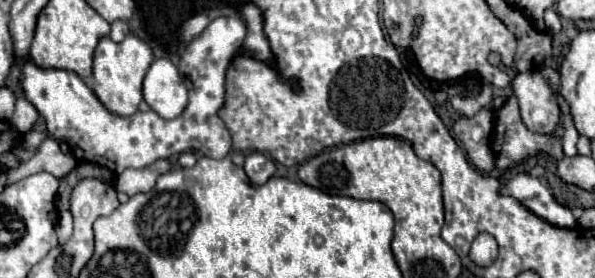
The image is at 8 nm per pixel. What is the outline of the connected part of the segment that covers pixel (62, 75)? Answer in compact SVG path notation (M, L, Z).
M240 16L214 18L200 36L196 36L184 56L188 78L194 78L186 110L174 118L164 120L154 110L136 110L132 116L116 116L96 98L92 88L70 70L44 70L34 62L22 66L22 88L26 98L36 106L40 116L48 116L48 134L54 140L66 140L74 158L96 162L116 174L126 168L144 168L160 158L172 158L182 152L200 152L208 158L224 158L232 150L232 138L216 112L224 104L224 74L232 56L240 50L246 36L246 24Z

